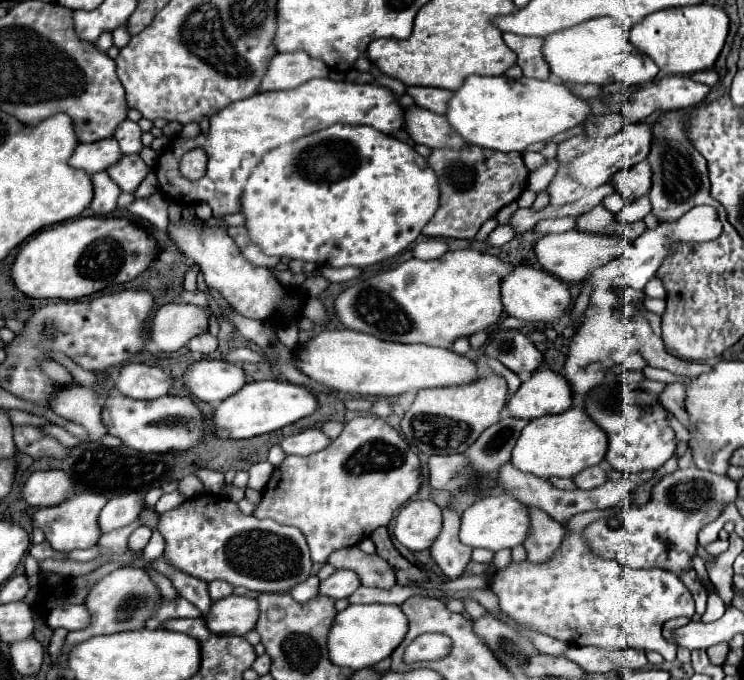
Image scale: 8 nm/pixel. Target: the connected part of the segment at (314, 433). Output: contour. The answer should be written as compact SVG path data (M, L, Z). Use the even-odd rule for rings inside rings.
M305 429L297 435L291 435L287 439L281 441L281 449L287 455L311 455L317 453L321 449L325 449L331 443L331 439L327 435L323 435L319 429Z

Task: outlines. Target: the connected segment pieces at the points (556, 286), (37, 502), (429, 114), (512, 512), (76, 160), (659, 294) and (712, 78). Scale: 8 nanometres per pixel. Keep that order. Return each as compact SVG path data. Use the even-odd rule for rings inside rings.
M511 265L511 271L501 281L501 301L509 317L539 323L539 321L553 321L565 315L571 297L567 285L557 277L549 275L547 271L535 269L531 265Z
M57 469L33 473L23 487L23 497L33 507L59 505L71 493L73 493L73 483L69 475Z
M417 105L405 109L407 115L407 127L403 127L409 137L415 143L427 145L431 149L435 147L463 147L465 141L459 137L459 133L447 123L443 115L437 115L433 111L421 109Z
M509 493L501 495L489 495L477 499L463 515L461 515L461 533L459 539L469 547L485 547L491 551L499 549L513 549L515 545L521 545L525 537L529 535L529 507L517 501Z
M115 137L101 139L95 143L83 143L75 147L75 153L69 159L69 165L75 169L83 169L85 173L105 171L121 159L121 149Z
M655 277L655 279L651 279L651 281L647 283L645 295L647 295L647 297L653 297L653 299L665 299L665 297L667 297L667 291L665 291L663 283Z
M709 69L709 71L697 71L697 73L693 73L691 79L695 79L697 83L703 83L703 85L715 85L719 77L717 77L717 73L713 69Z

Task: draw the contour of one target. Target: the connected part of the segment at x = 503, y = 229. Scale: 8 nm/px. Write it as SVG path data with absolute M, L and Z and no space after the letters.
M501 225L501 227L497 227L497 229L489 235L489 245L501 247L501 245L509 243L513 237L515 237L515 229L513 229L511 225Z

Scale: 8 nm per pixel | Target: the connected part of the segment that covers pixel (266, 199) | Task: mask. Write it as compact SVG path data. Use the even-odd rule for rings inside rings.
M333 125L321 131L315 131L311 135L305 135L301 139L295 139L283 147L275 147L269 155L265 155L259 161L259 167L251 171L251 177L247 179L243 193L241 193L241 213L245 215L245 225L251 243L257 243L265 255L277 255L277 257L289 257L289 259L301 259L301 261L311 261L315 265L323 263L343 263L343 267L367 267L375 265L379 261L385 261L399 251L403 251L409 243L413 243L425 223L435 215L439 207L439 185L437 185L437 175L431 171L427 159L423 159L411 145L399 141L393 135L383 135L375 131L373 127L367 125Z

